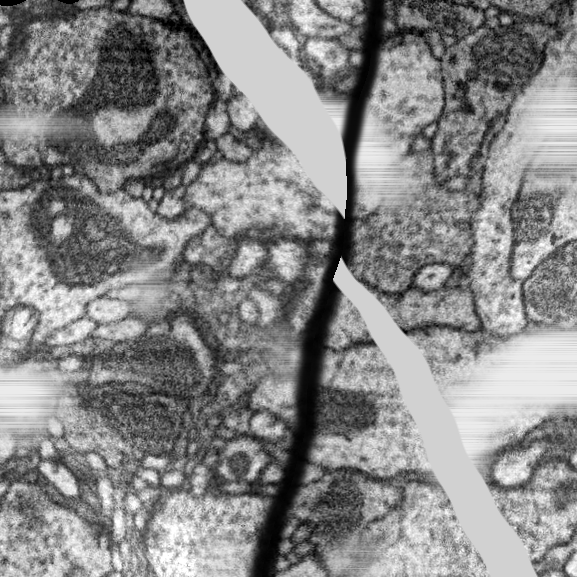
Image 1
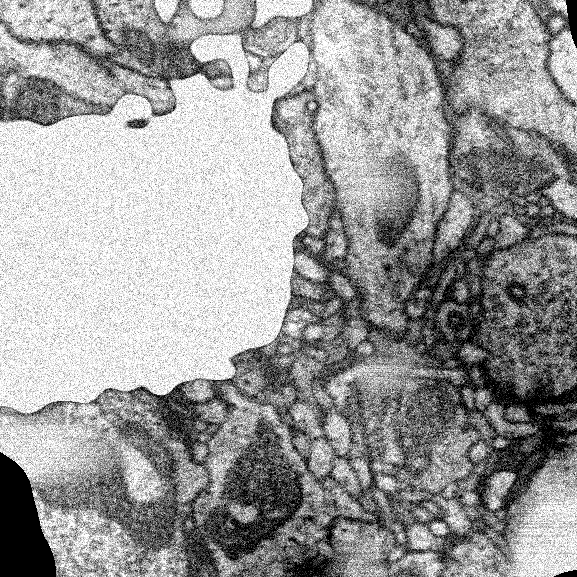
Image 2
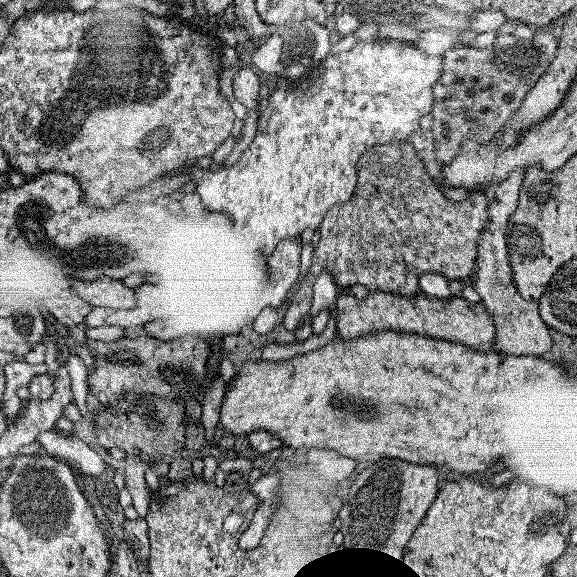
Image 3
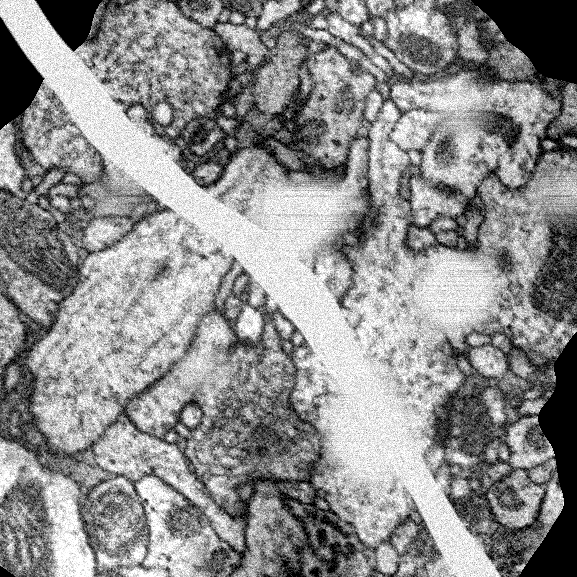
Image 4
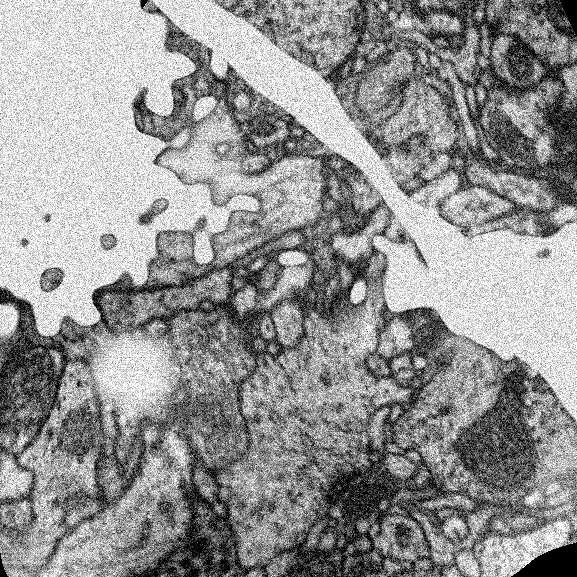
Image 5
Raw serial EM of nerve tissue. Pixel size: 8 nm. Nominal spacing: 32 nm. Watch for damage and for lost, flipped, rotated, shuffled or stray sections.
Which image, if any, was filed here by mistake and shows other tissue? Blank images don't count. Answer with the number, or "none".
none

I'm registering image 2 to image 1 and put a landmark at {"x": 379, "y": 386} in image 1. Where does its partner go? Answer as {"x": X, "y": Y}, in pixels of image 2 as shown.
{"x": 365, "y": 144}

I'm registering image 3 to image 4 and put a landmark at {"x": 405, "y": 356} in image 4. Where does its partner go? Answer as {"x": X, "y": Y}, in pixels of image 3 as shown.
{"x": 288, "y": 147}

